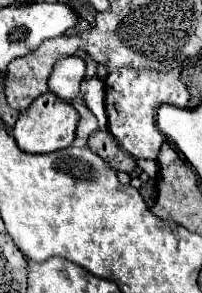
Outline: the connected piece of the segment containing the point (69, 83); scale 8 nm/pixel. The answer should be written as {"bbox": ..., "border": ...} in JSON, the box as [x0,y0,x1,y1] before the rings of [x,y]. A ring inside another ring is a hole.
{"bbox":[48,57,86,101],"border":[[[62,57],[56,61],[48,87],[54,95],[58,95],[64,101],[72,101],[80,93],[80,83],[84,79],[86,65],[80,57]]]}

